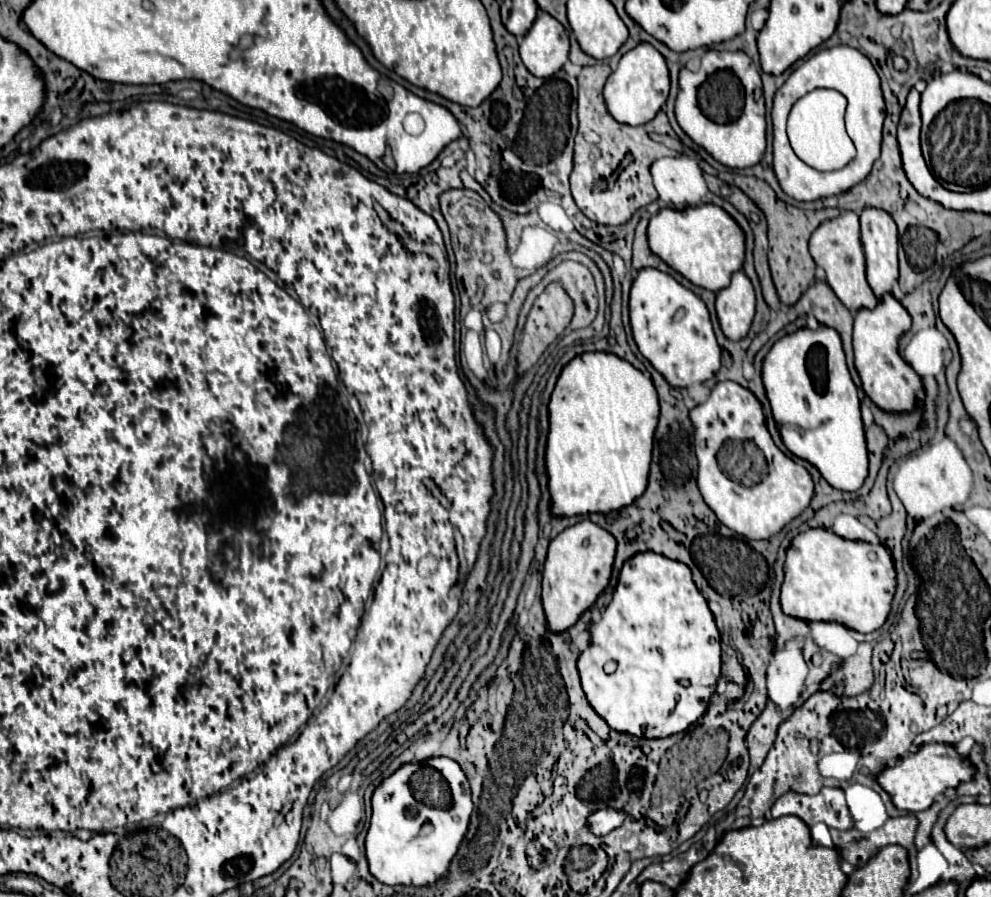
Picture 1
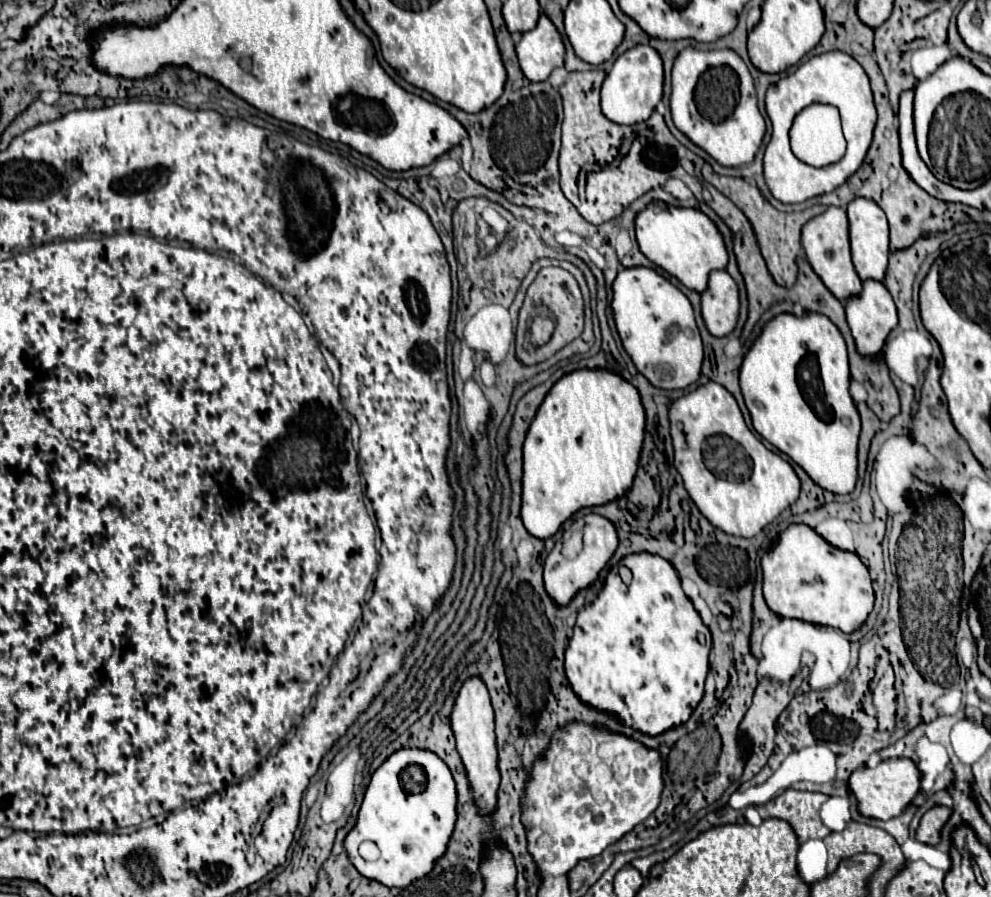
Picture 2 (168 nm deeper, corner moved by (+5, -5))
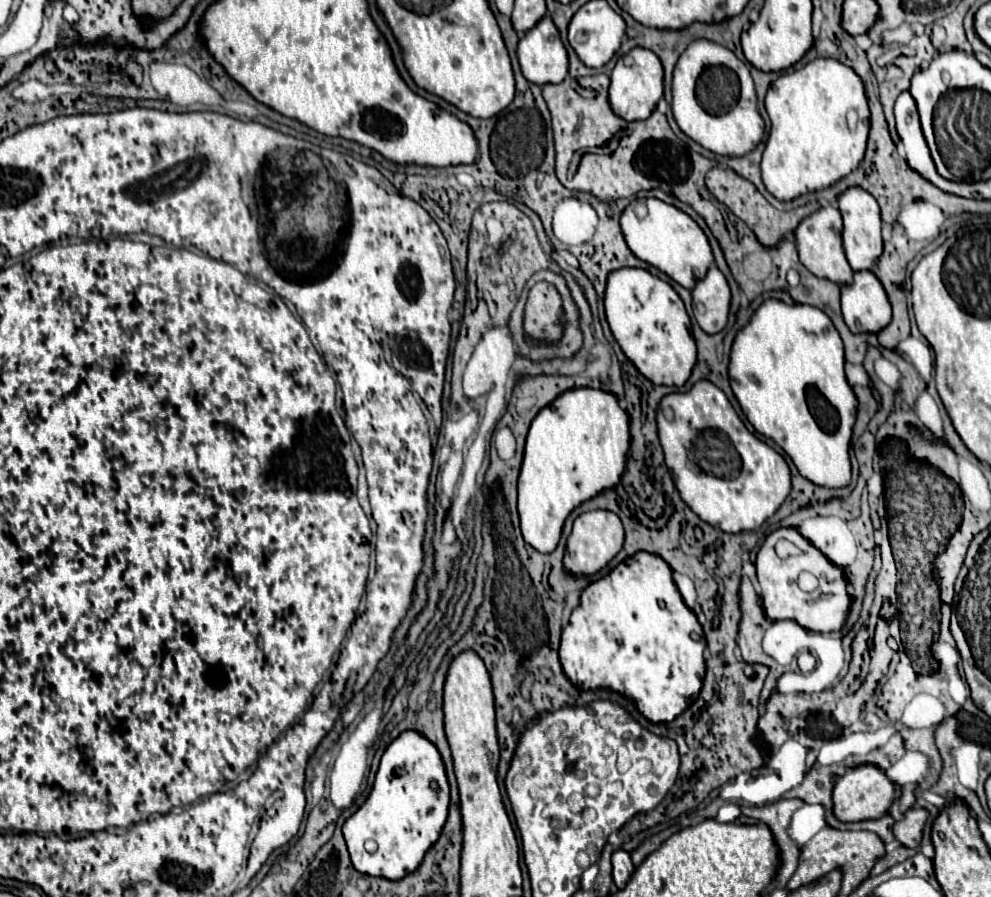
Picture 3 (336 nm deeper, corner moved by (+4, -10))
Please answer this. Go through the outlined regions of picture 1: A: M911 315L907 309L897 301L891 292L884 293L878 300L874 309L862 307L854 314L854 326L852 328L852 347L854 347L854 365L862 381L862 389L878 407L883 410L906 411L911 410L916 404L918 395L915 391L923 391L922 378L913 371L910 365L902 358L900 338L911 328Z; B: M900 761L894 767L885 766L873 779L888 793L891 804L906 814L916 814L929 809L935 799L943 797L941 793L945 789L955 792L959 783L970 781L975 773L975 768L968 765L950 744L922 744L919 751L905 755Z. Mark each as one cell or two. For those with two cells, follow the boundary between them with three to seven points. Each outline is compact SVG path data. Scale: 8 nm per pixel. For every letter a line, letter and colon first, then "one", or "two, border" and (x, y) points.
A: one
B: one

